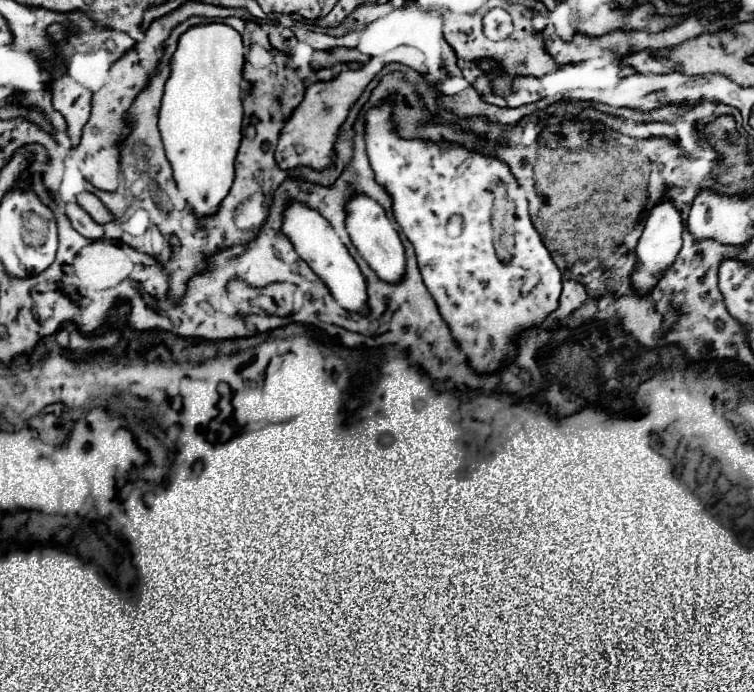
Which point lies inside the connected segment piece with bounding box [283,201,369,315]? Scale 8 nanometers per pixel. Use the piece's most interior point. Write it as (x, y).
(314, 239)

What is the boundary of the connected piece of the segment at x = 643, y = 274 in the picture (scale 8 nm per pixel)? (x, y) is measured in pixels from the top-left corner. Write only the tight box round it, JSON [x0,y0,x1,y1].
[631,201,683,295]

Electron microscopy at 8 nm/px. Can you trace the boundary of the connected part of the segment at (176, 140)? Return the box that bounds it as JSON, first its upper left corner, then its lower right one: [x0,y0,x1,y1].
[159,23,243,219]

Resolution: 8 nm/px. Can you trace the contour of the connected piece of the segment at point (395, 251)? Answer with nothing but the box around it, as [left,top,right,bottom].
[347,195,405,285]

